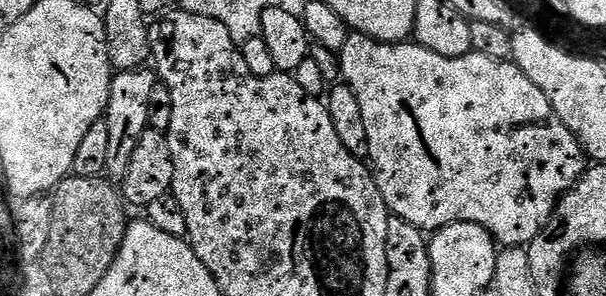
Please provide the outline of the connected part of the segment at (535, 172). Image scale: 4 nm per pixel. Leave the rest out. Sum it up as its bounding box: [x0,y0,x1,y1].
[337,32,588,243]

